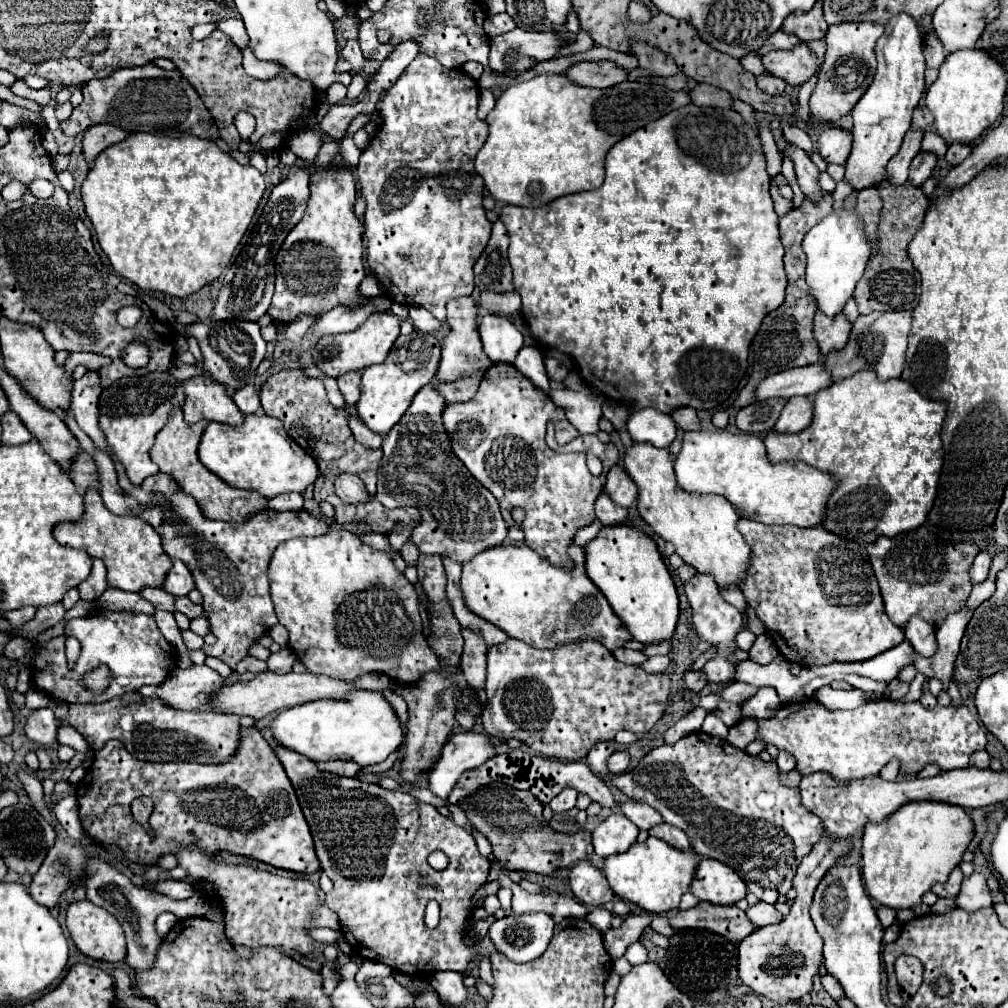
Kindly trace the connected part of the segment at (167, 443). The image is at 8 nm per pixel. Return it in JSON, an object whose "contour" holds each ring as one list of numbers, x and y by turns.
{"contour":[[172,408,172,416,168,418,168,424,164,424,164,428,156,434,156,444,150,452,150,456,158,464,160,472,168,472,186,494,194,496,194,500,198,502,198,506,202,508,202,512,208,518,228,520,232,526,236,526,236,524,244,522,248,516,252,516,254,512,268,508,268,498,260,496,260,492,256,492,256,490,236,490,236,488,228,486,226,482,222,482,208,468,204,468,204,464,198,460,196,450,198,450,198,442,200,442,200,436,202,436,206,424,208,422,204,422,204,420,196,422,196,424,186,424,182,420,182,410]]}

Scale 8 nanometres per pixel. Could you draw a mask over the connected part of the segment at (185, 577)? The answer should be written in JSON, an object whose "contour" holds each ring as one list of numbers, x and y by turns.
{"contour":[[174,560,174,566,168,570,168,576,164,578,162,588,170,592,172,596,186,596,194,588,194,580,190,570,186,568,184,562]]}

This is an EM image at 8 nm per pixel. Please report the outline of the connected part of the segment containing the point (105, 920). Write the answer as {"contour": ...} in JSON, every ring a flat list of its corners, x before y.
{"contour":[[90,900,72,902,68,906,66,926,68,926,68,932,70,932,76,948,82,954,86,954,94,960,106,960,106,962,112,962,112,964,126,958,126,940,124,940,124,930,120,926,120,922,108,910,92,904]]}

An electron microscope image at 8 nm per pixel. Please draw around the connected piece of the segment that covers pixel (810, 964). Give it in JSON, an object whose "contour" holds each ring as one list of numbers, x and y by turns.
{"contour":[[820,838,820,842,812,848,808,856,804,856,796,870,796,876,792,880,796,898,790,906,790,912,784,914,784,918,778,924,756,928,740,942,738,946,740,980,756,994,768,996,772,1002,782,1004,790,1000,800,1000,804,994,812,992,812,978,820,972,822,966,822,936,816,932,812,924,810,906,818,882,822,880,824,872,828,872,838,862,840,850,846,850,844,842,836,850,836,844,832,840]]}

